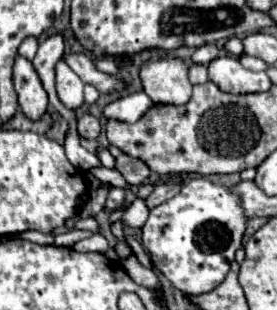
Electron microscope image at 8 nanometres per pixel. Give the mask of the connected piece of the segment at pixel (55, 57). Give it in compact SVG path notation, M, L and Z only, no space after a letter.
M54 33L40 43L38 53L32 59L40 79L44 83L44 89L48 91L48 97L50 97L54 109L60 107L60 103L56 99L56 93L54 93L54 65L62 59L62 55L64 55L64 37L60 33Z

